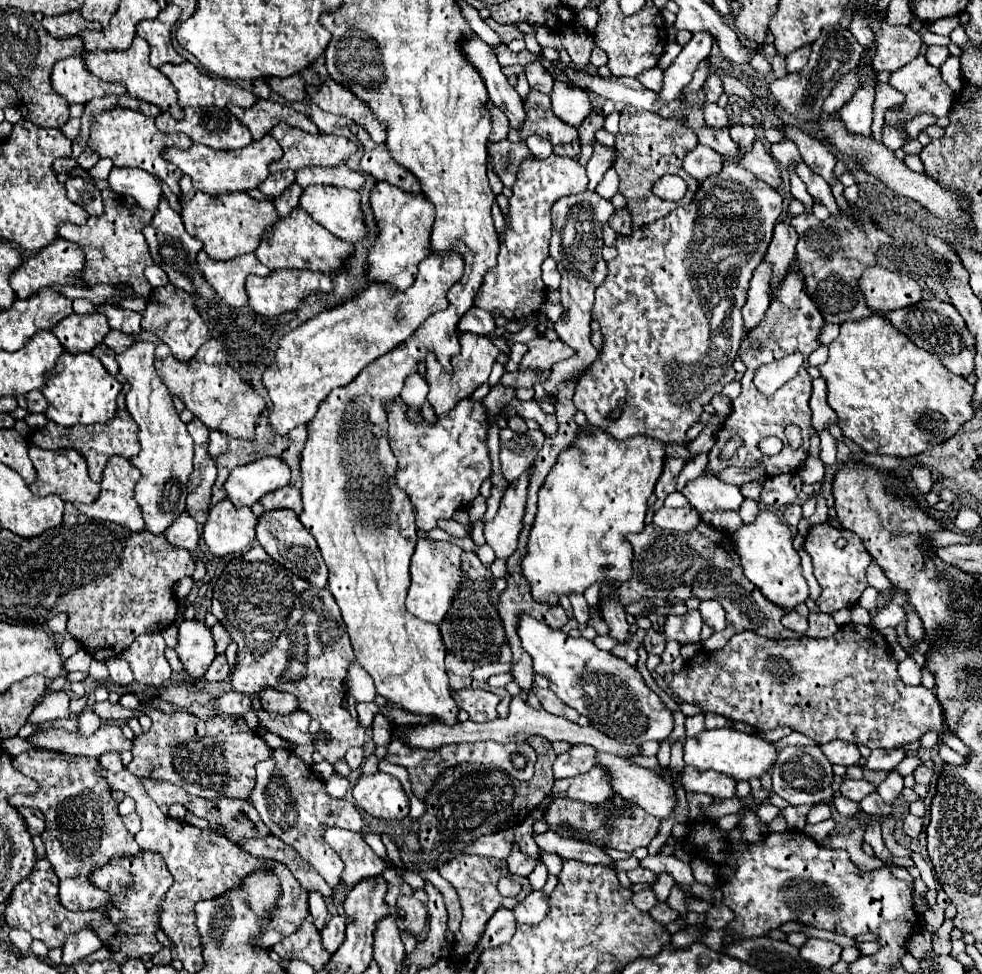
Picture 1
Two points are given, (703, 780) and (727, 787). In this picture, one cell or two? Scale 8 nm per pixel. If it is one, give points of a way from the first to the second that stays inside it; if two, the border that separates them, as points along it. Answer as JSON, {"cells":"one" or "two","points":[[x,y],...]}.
{"cells":"one","points":[[717,782]]}

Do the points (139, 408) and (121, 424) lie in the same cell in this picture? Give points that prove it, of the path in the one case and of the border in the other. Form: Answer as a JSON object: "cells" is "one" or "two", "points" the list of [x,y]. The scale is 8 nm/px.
{"cells":"two","points":[[126,382],[130,384],[129,391],[125,396],[126,407],[129,414],[138,424],[138,439],[141,447],[138,455],[130,460]]}

